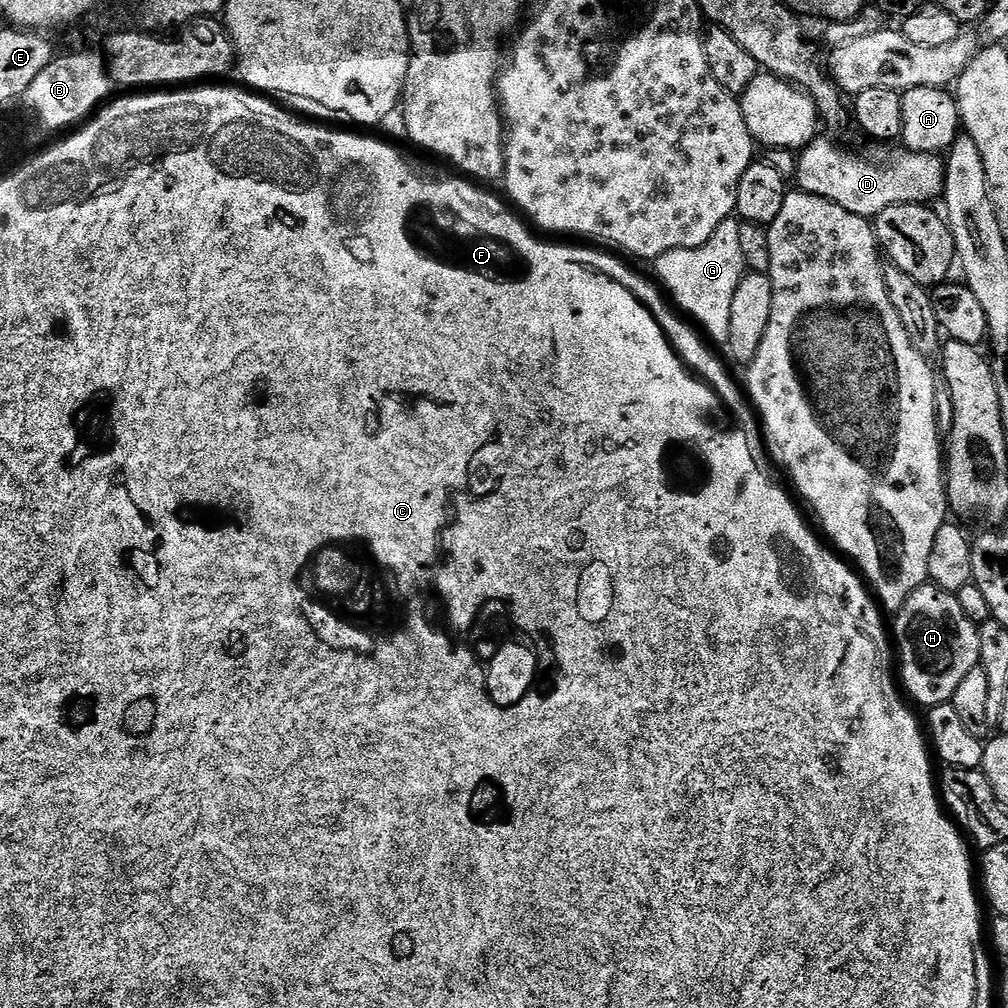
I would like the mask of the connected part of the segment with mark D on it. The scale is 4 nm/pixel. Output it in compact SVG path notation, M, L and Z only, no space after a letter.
M817 138L811 140L799 153L796 162L795 187L802 192L826 198L850 214L874 218L895 204L928 204L932 199L944 195L944 160L931 152L910 152L903 146L896 146L892 160L882 153L873 156L859 156L847 152L832 140Z

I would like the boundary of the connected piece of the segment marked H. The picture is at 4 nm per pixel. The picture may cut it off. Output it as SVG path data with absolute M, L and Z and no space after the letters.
M931 582L918 586L918 590L906 598L900 611L895 613L894 620L894 644L898 649L898 672L902 677L903 691L909 697L912 695L918 703L924 704L925 709L949 703L962 678L966 678L966 674L979 665L978 625L966 618L962 606L958 606L956 595Z

